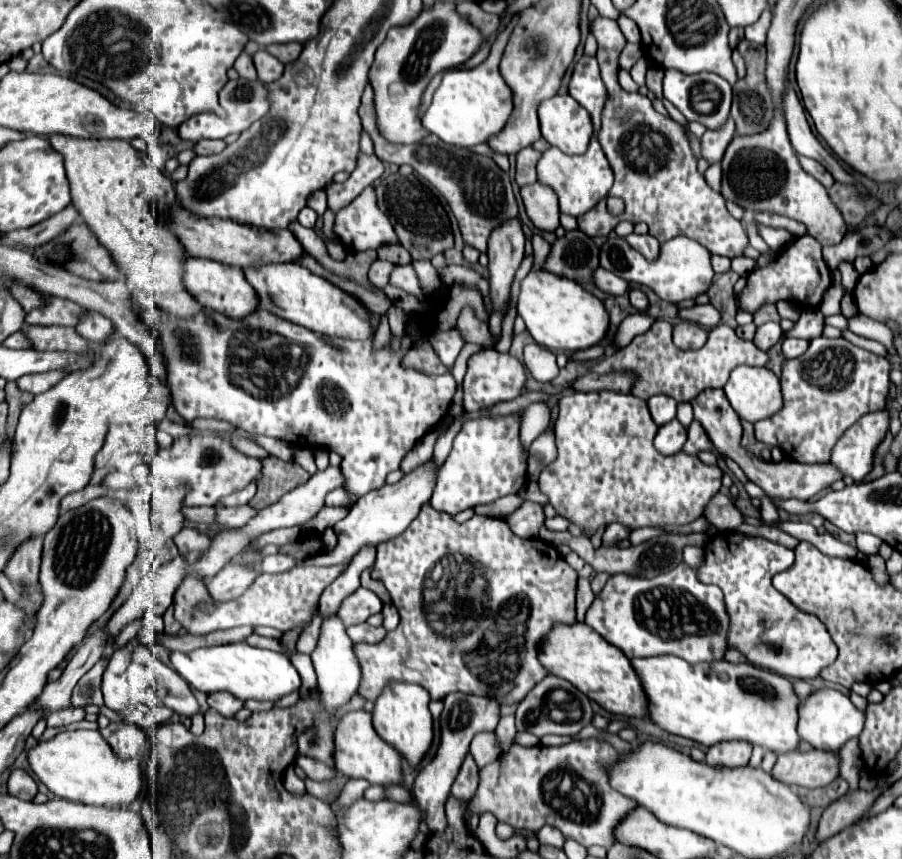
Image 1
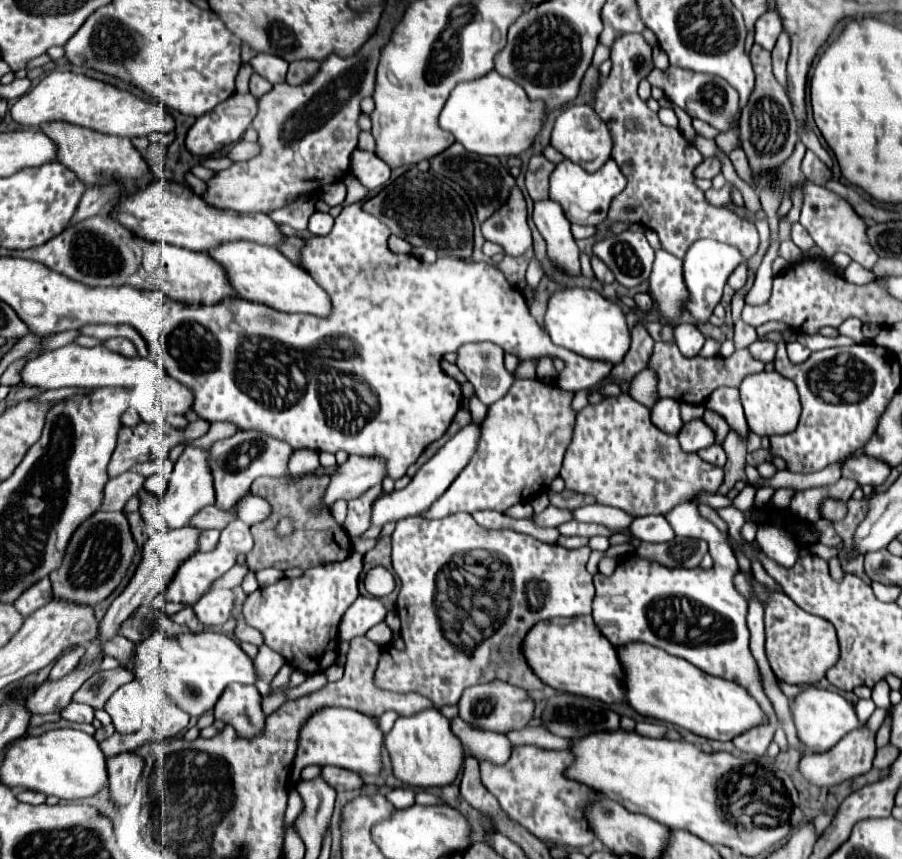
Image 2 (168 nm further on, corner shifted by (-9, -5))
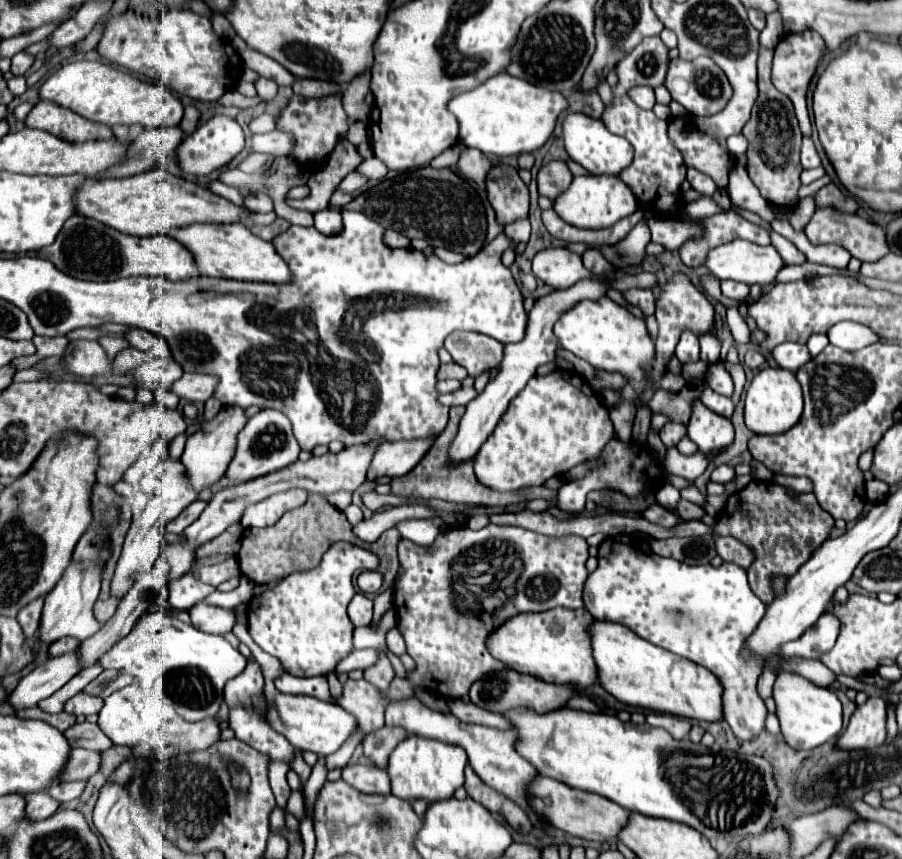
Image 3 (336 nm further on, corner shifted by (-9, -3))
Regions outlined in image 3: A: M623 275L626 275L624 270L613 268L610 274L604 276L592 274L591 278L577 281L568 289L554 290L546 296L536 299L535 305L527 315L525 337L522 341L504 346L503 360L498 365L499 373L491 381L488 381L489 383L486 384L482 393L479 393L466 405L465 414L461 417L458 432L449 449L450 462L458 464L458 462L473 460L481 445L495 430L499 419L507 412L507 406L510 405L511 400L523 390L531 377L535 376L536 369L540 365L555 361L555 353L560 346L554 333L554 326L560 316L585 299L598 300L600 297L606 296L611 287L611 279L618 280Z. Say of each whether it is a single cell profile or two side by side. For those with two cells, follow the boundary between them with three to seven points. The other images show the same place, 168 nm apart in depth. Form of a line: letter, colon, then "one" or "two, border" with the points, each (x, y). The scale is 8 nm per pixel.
A: one

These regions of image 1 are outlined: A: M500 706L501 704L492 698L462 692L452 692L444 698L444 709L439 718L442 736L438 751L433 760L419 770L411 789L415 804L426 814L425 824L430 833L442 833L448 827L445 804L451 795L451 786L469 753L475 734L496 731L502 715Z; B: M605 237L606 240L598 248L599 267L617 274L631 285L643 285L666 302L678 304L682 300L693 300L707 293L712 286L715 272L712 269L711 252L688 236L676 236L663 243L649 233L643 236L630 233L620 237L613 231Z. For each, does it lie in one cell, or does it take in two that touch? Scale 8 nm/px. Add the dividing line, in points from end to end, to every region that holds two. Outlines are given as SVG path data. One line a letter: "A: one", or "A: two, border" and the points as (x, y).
A: one
B: two, border (625, 237), (625, 240), (648, 261), (652, 261), (657, 257), (661, 243)

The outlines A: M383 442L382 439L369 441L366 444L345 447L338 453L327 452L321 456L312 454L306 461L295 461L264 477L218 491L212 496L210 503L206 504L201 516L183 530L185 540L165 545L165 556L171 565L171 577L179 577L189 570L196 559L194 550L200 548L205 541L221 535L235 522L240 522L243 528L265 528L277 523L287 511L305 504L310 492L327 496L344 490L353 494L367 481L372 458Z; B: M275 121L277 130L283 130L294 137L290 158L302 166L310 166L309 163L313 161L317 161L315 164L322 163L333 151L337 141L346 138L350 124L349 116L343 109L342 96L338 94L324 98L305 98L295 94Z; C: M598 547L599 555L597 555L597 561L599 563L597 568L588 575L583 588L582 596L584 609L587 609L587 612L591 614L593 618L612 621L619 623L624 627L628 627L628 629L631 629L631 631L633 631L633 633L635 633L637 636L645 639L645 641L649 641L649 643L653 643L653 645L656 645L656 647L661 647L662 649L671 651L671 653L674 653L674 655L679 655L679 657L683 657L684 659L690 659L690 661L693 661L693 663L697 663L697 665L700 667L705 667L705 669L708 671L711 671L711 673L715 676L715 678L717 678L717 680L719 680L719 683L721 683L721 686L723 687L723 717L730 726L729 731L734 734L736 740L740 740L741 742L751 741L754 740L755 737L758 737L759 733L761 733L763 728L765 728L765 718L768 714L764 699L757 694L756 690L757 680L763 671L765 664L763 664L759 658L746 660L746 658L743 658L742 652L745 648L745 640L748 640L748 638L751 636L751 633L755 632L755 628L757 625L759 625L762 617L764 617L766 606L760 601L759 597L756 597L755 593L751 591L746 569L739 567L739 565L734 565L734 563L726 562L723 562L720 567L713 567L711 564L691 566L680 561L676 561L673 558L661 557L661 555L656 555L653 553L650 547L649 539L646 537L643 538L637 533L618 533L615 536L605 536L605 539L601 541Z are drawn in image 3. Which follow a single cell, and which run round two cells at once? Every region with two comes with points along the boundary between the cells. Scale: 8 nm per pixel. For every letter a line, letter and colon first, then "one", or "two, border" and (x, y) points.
A: two, border (309, 492), (302, 487), (276, 492), (251, 504), (242, 513), (240, 522)
B: one
C: one

